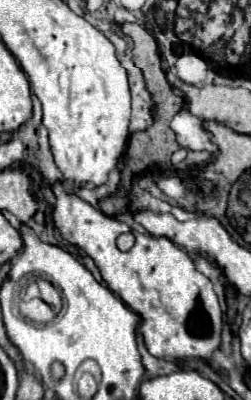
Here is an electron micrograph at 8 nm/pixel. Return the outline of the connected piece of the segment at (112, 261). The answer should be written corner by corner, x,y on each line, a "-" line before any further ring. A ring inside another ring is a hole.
54,183
52,193
56,197
56,203
52,207
52,219
54,219
54,227
58,231
58,235
68,241
70,245
80,247
90,259
94,259
96,267
102,273
104,283
108,285
108,289
122,299
134,313
140,315
140,335
142,341
148,349
148,353
152,353
154,357
160,359
190,359
190,357
210,357
214,349
218,349
220,345
220,333
222,333
222,309
218,303
218,297
212,289
212,283
208,277
204,277
194,261
190,259
190,255
186,251
182,251
180,247
176,247
170,239
166,237
152,237
148,233
134,233
136,235
136,245
128,251
122,253
116,247
116,239
122,233
132,233
132,227
128,227
126,223
104,215
102,211
98,211
96,207
92,207
90,203
86,203
84,199
80,199
76,193
68,193
64,189
62,183

